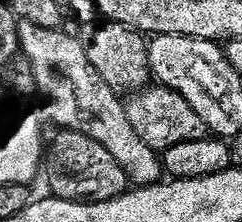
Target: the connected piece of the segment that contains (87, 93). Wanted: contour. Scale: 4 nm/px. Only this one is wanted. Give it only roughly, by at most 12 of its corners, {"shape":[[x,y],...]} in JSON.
{"shape":[[18,22],[33,86],[58,128],[119,161],[134,188],[162,156],[65,29]]}

